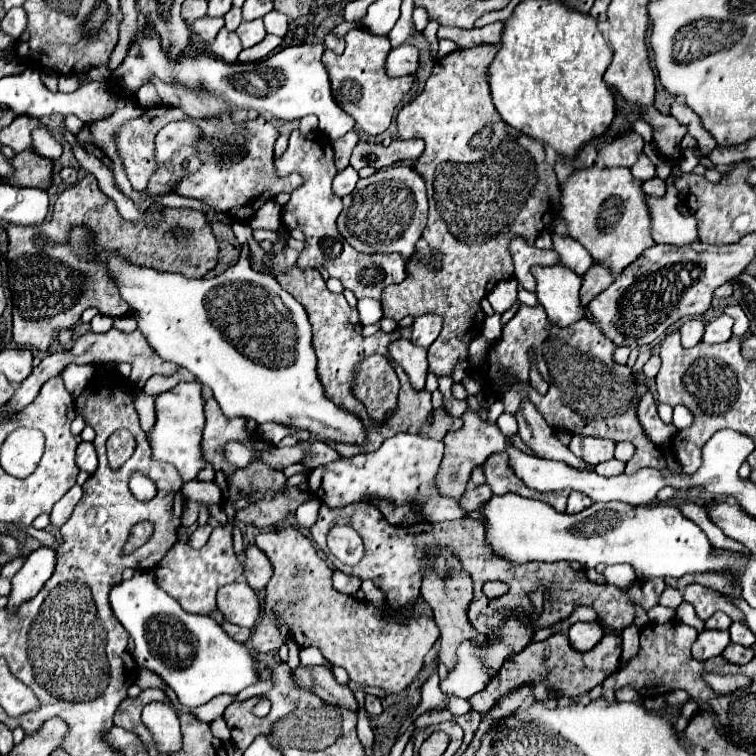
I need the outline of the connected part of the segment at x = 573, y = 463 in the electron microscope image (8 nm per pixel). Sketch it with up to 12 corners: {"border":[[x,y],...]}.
{"border":[[528,399],[516,411],[518,435],[536,455],[584,467],[558,441]]}

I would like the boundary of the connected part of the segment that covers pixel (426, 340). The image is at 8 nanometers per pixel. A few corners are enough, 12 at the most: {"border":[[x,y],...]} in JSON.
{"border":[[424,313],[412,323],[412,343],[430,347],[442,317]]}

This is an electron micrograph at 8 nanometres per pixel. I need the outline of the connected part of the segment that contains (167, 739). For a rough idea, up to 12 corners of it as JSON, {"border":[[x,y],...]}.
{"border":[[169,704],[146,705],[141,720],[156,749],[183,747],[179,717]]}

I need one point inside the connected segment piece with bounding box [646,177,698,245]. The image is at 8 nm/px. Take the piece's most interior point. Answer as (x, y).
(669, 226)

